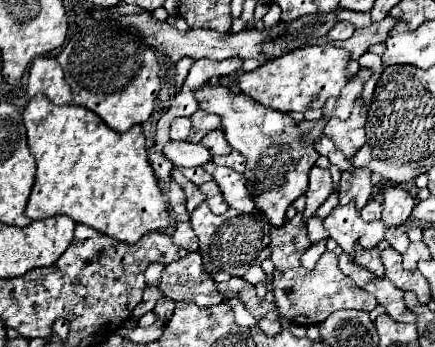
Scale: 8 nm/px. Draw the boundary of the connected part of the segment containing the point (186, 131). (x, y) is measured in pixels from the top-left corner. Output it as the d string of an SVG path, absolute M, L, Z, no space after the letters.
M181 117L171 123L171 141L185 141L191 137L191 119Z

